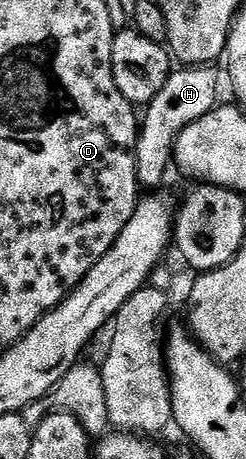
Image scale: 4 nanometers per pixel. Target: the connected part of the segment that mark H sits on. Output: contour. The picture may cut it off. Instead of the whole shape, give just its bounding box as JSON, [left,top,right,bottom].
[136,64,219,190]

